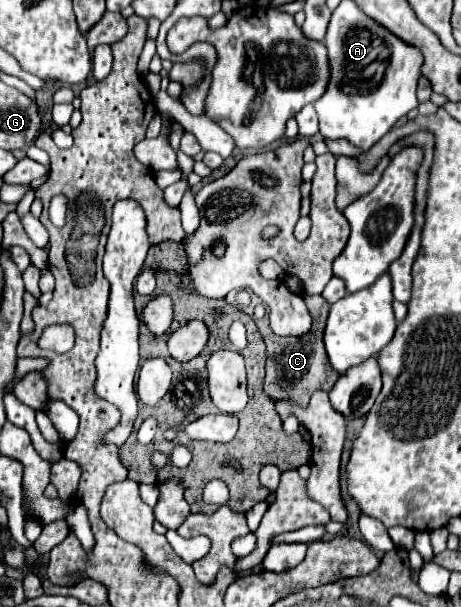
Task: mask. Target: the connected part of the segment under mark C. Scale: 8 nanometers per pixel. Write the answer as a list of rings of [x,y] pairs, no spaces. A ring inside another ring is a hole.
[[[322,295],[318,297],[304,297],[306,305],[312,313],[314,325],[310,329],[310,333],[292,339],[292,337],[278,337],[270,331],[268,325],[258,325],[266,347],[268,347],[268,359],[266,359],[266,385],[264,391],[276,399],[290,399],[294,403],[308,403],[310,395],[316,389],[324,389],[330,391],[338,379],[338,373],[334,373],[334,369],[330,369],[330,361],[326,361],[326,349],[322,345],[322,337],[324,337],[324,327],[326,327],[326,319],[328,319],[328,309],[330,303],[326,303],[326,299]]]

